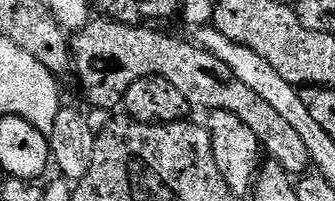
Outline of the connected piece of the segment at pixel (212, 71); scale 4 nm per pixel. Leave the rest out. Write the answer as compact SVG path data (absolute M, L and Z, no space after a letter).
M96 18L75 33L71 41L73 69L80 80L84 96L96 108L118 108L130 86L142 78L162 77L173 83L189 107L208 108L209 113L232 112L260 139L260 147L289 174L304 174L310 163L307 148L298 133L249 86L244 85L213 54L195 42L180 40L148 26L120 24L117 20Z

